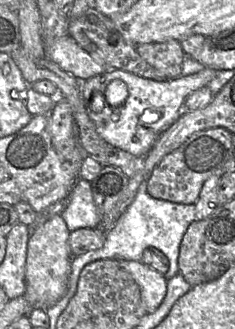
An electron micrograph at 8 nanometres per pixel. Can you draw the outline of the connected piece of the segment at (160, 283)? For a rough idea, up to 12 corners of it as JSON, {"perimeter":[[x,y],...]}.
{"perimeter":[[116,259],[140,288],[146,313],[163,301],[167,280],[143,262]]}

